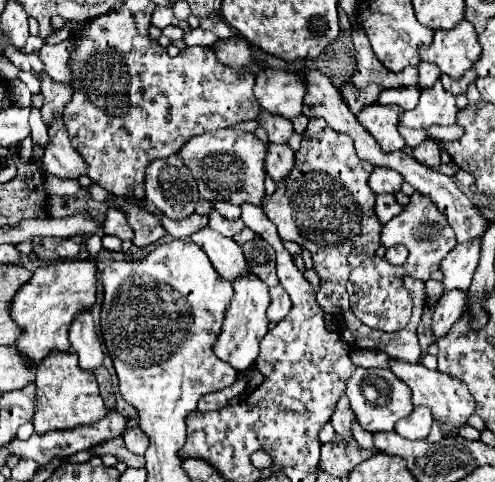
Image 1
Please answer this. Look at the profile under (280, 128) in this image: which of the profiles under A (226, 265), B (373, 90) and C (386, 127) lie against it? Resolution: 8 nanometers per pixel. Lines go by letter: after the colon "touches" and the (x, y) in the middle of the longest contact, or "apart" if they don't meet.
A: apart
B: apart
C: apart

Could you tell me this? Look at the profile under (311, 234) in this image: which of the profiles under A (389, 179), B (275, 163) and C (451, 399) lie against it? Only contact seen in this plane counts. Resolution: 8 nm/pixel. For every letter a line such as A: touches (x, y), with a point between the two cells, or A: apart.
A: touches (369, 184)
B: touches (290, 171)
C: touches (402, 360)

